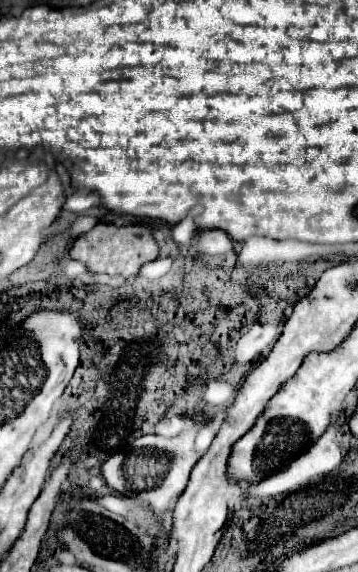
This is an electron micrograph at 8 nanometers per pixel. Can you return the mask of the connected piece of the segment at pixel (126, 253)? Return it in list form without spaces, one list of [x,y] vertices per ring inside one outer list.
[[[97,224],[91,232],[79,236],[71,248],[71,258],[81,260],[91,272],[95,274],[109,274],[109,276],[123,276],[133,278],[139,274],[141,266],[155,260],[159,256],[159,242],[153,236],[153,230],[145,224],[133,224],[133,226],[109,226],[109,224]]]

